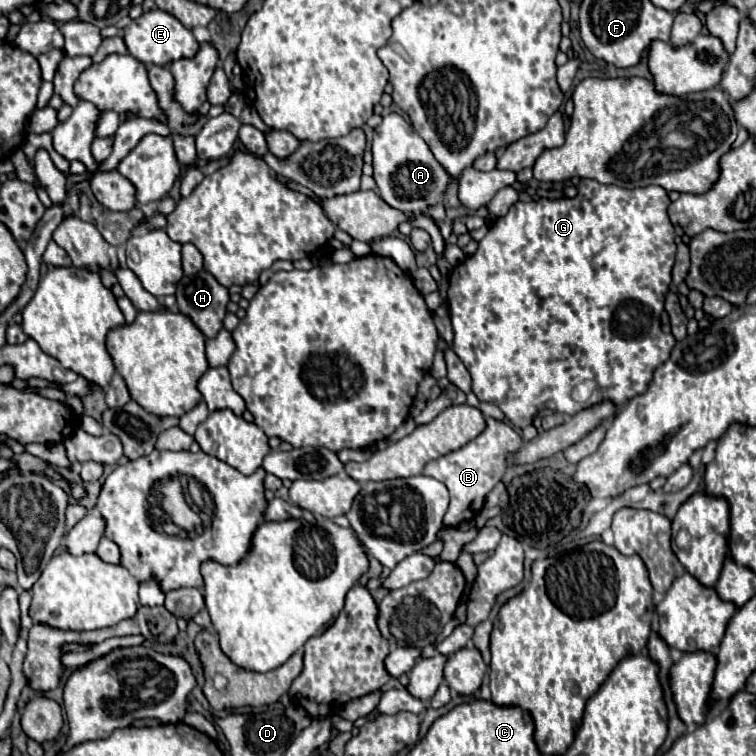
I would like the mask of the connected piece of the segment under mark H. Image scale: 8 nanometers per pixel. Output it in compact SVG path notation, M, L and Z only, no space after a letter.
M199 271L197 275L183 277L177 285L175 297L179 311L189 315L205 337L213 339L223 329L229 293L211 273Z

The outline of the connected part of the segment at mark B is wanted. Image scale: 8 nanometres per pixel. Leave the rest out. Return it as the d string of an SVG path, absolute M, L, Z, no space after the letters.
M487 417L487 429L479 437L469 441L465 447L453 453L447 453L435 461L429 461L425 465L423 475L441 481L449 489L449 495L451 495L449 509L443 517L445 527L457 527L459 523L471 521L477 517L477 513L481 511L485 503L485 495L499 483L499 479L503 477L507 469L507 459L521 445L523 445L523 439L515 433L515 429L509 423Z

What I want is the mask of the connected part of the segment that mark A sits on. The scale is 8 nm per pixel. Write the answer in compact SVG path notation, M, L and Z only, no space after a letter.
M399 113L385 115L383 123L375 127L371 151L377 195L393 209L403 213L425 213L445 197L445 191L449 187L447 171L443 171L441 163L431 155L431 149L413 129L413 125Z

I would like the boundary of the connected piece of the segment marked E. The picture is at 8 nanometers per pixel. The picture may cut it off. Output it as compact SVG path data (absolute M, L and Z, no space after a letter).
M161 9L147 11L139 19L133 19L131 25L127 25L123 29L123 39L127 43L129 53L145 65L149 65L149 63L167 65L167 63L173 63L179 59L193 59L199 51L199 43L195 41L191 29L183 27L183 23L179 23L179 19L175 19L171 13L161 11Z

